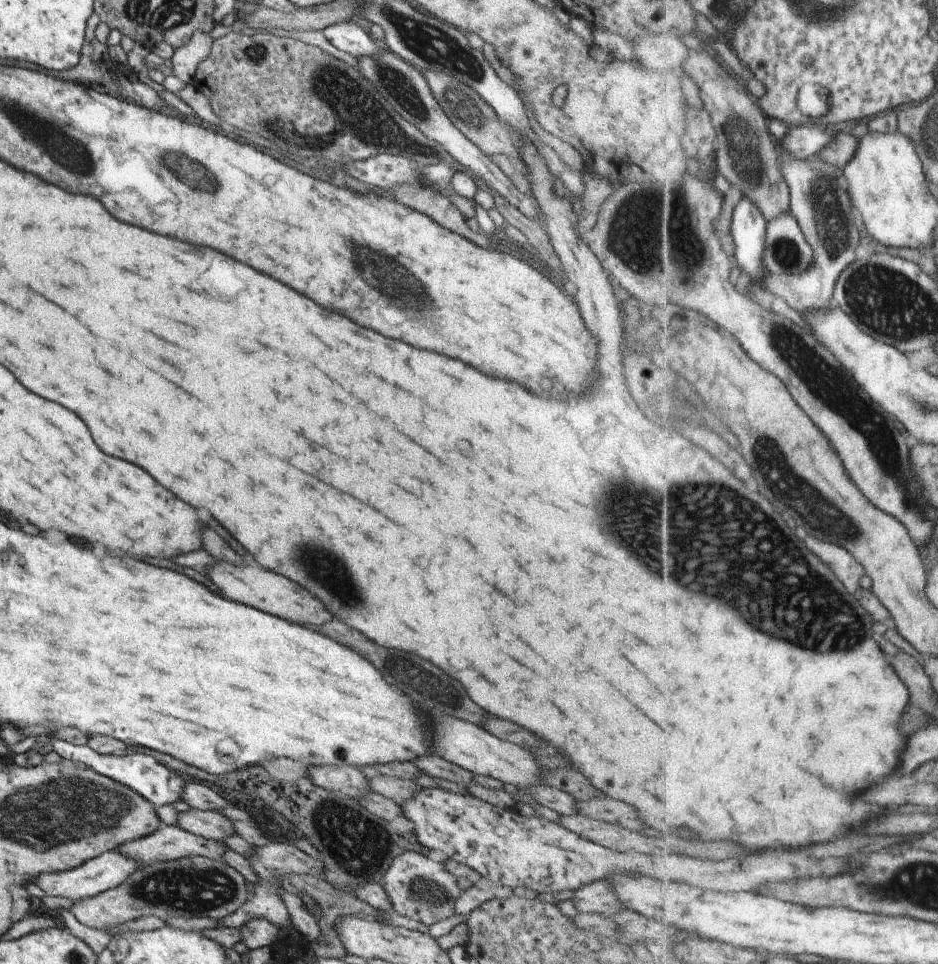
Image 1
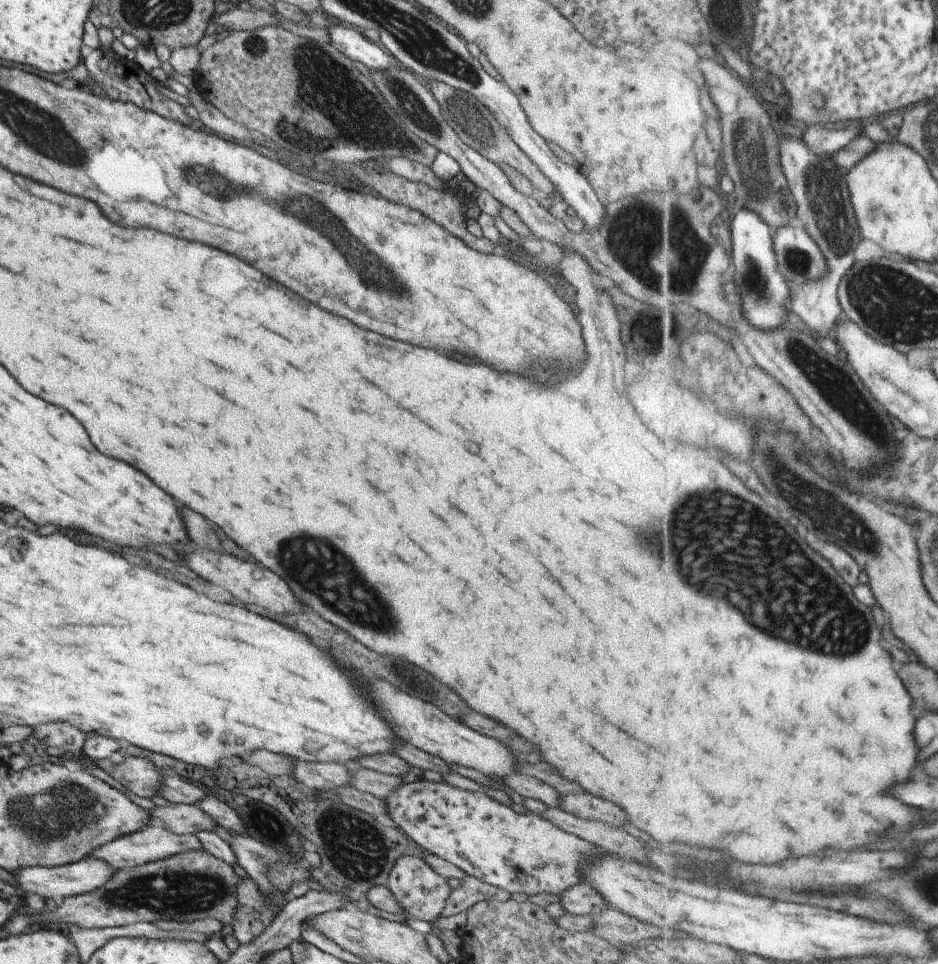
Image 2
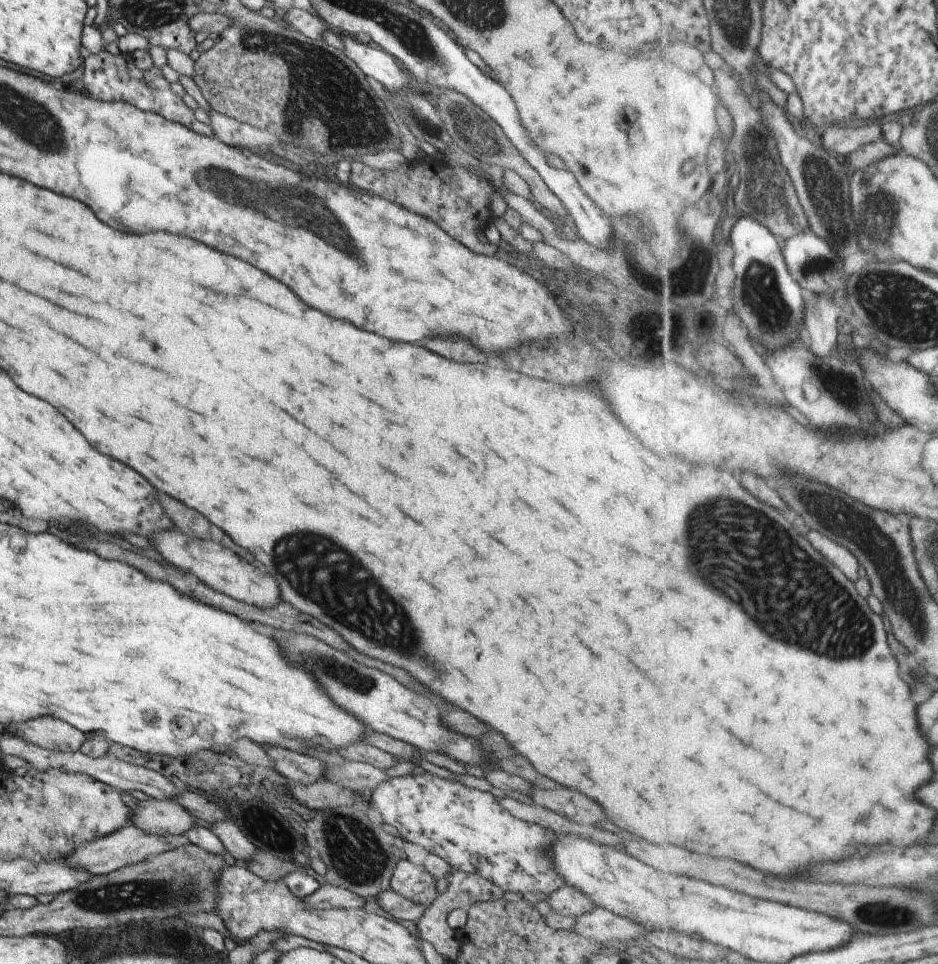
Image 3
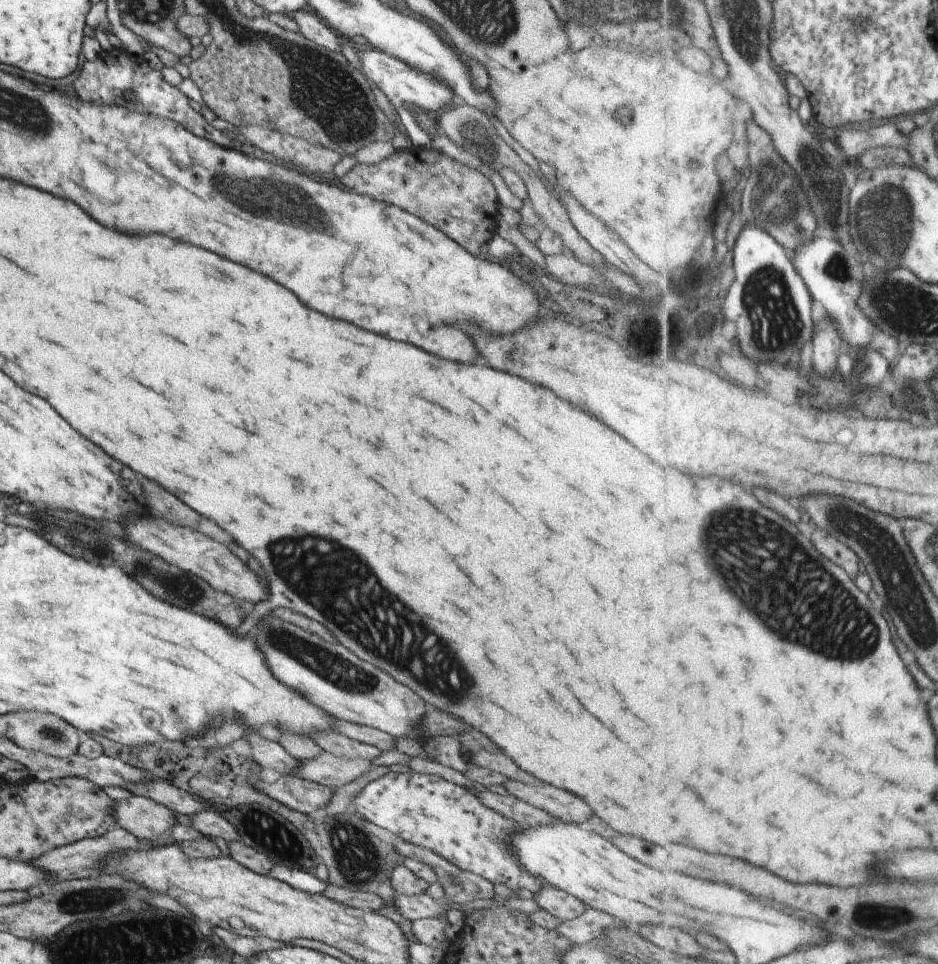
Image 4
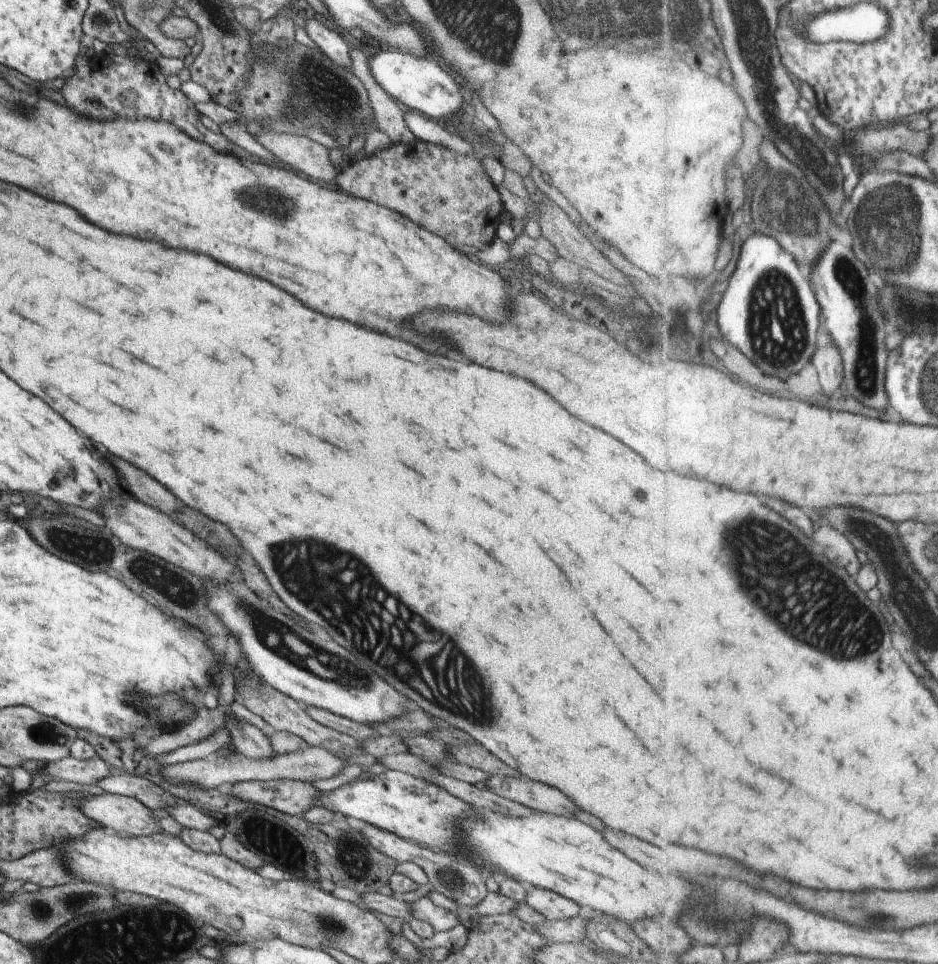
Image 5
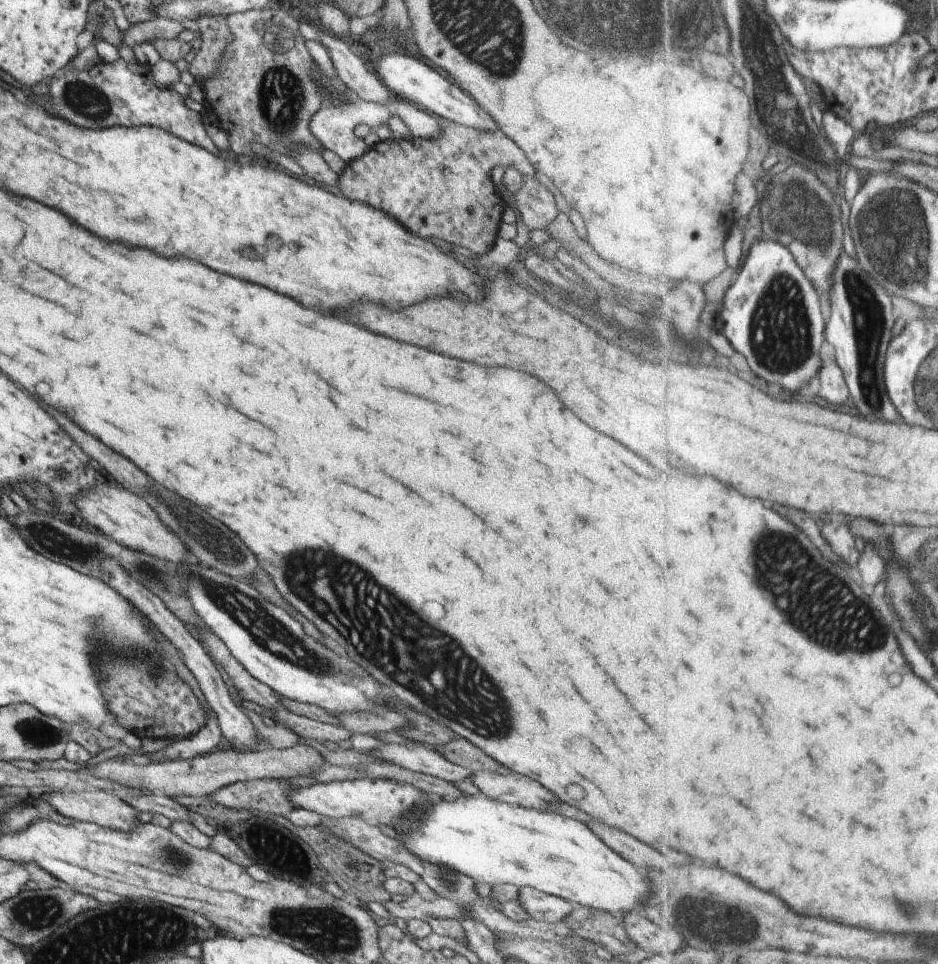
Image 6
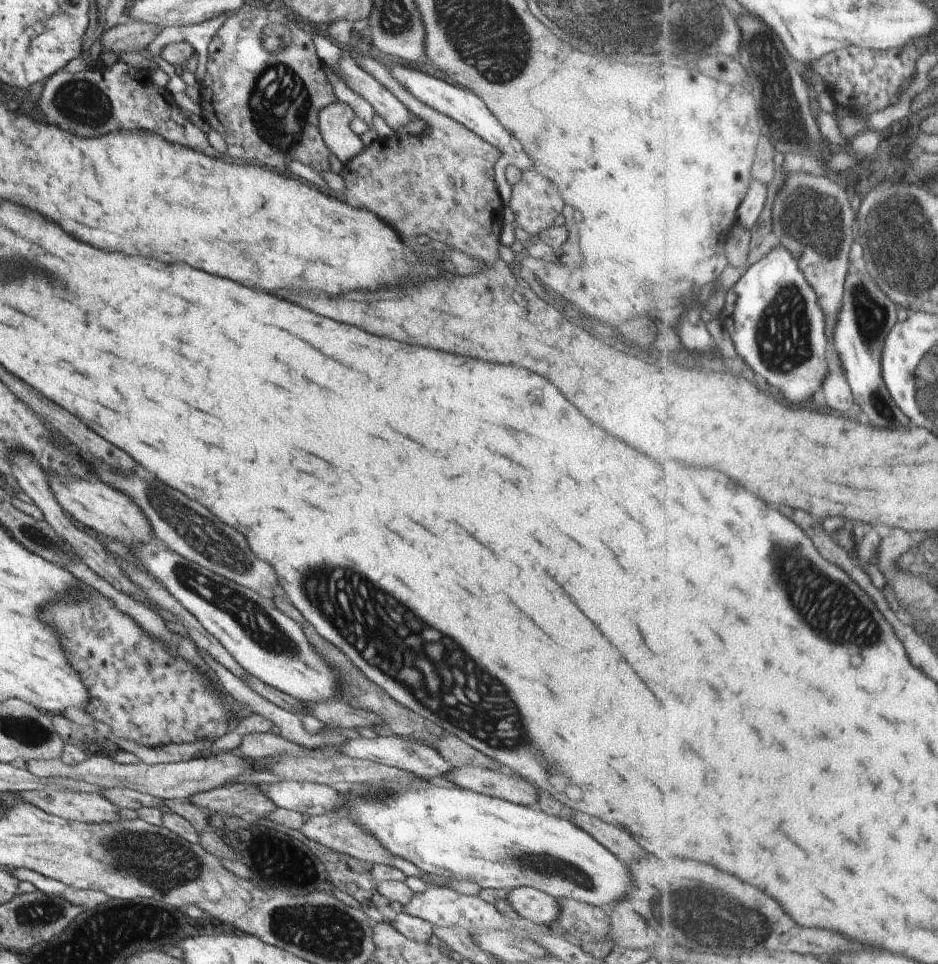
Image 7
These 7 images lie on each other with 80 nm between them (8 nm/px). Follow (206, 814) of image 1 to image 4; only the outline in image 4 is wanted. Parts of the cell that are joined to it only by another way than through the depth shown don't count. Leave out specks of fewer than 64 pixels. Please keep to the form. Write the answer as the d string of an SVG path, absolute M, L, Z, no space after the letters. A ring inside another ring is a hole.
M133 795L126 800L114 800L115 826L119 825L127 832L134 834L138 839L155 840L168 835L170 829L176 824L175 813L166 806L151 800L150 798Z

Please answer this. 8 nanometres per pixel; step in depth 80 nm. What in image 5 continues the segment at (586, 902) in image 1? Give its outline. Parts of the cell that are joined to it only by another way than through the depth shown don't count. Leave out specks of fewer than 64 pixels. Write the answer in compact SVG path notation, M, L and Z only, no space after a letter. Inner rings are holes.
M526 886L525 892L527 906L542 914L547 921L565 920L585 912L576 902L550 890Z

